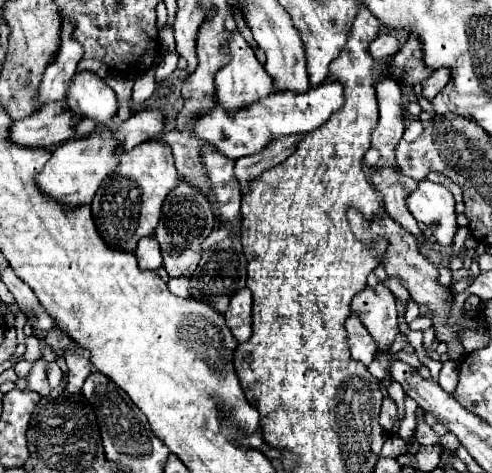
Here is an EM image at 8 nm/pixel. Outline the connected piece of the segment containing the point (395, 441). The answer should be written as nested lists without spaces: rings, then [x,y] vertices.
[[[389,437],[381,449],[381,457],[397,457],[407,451],[407,441],[399,437]]]

